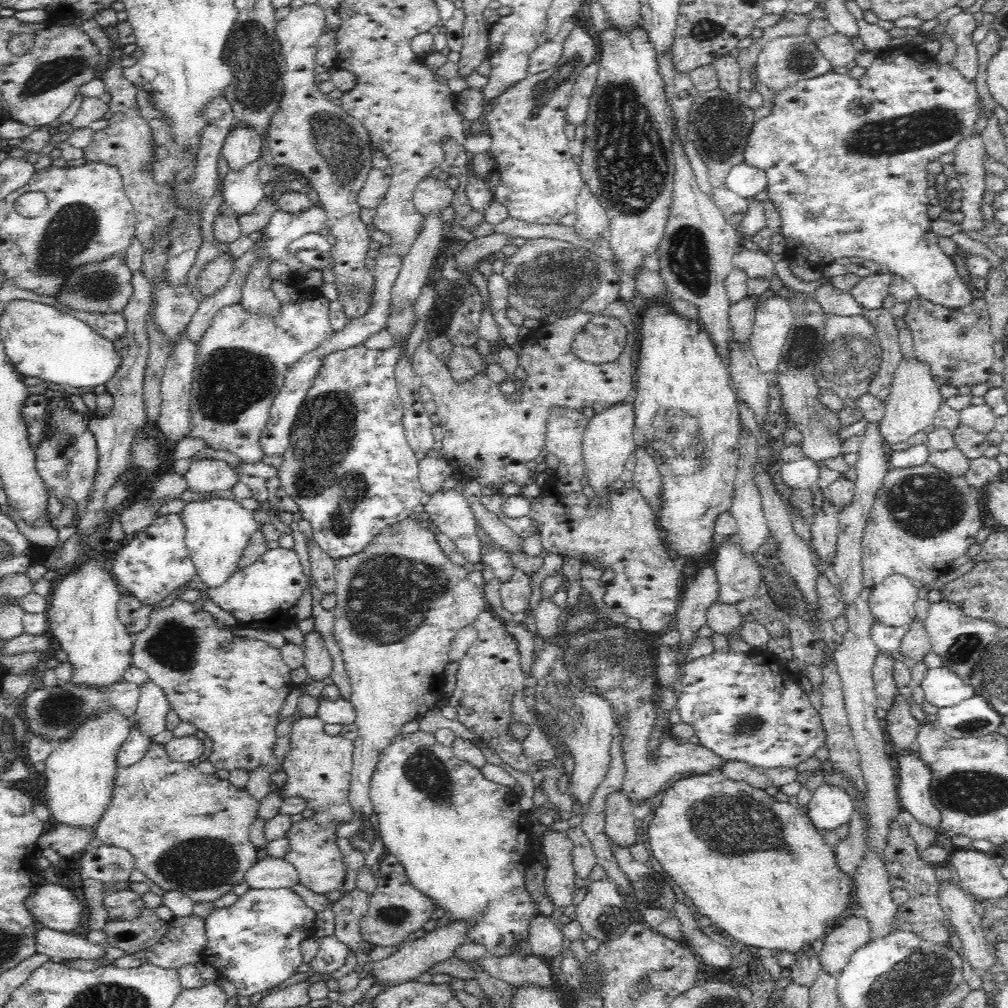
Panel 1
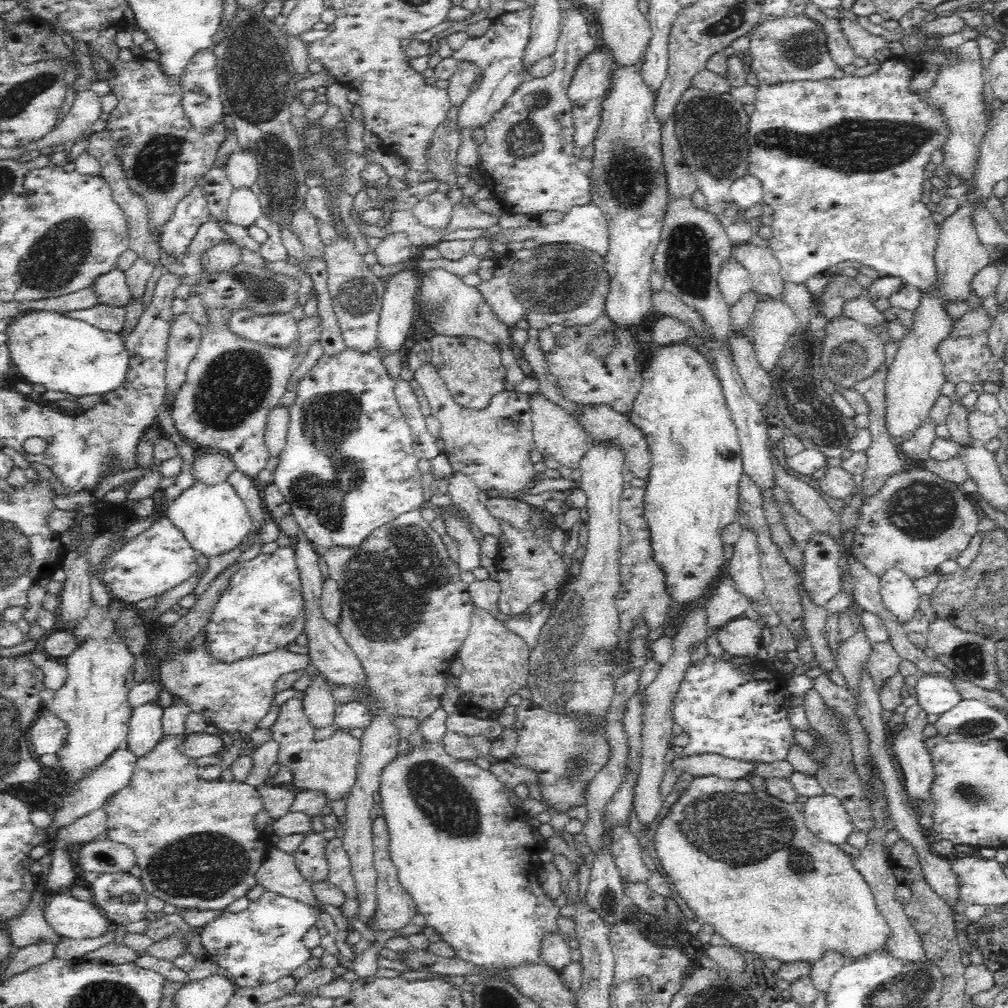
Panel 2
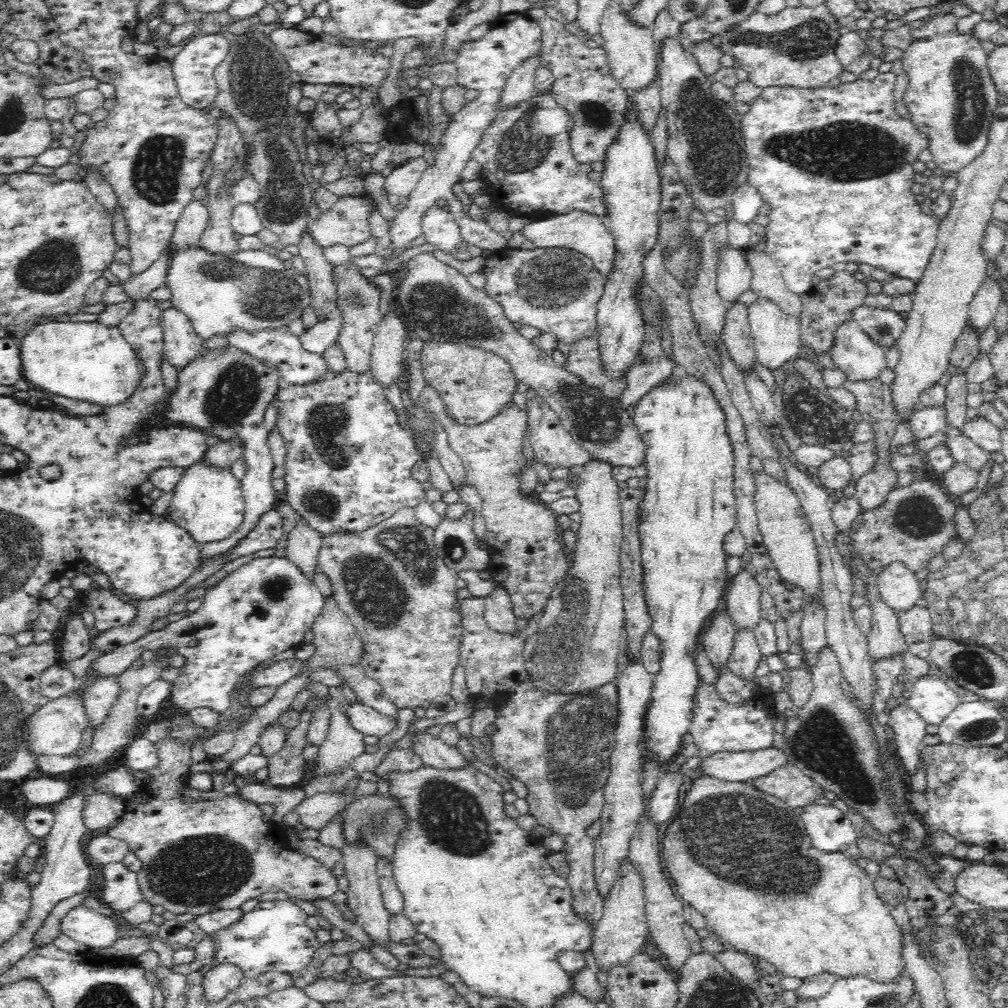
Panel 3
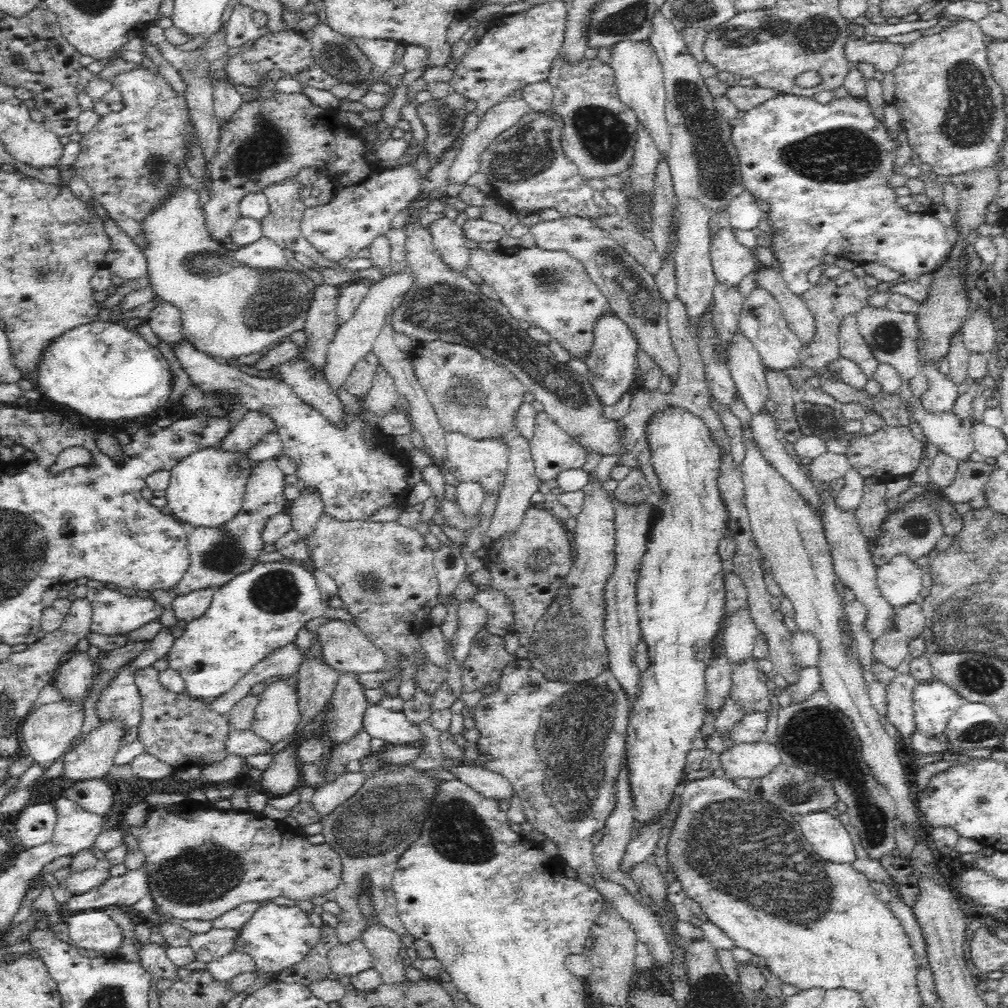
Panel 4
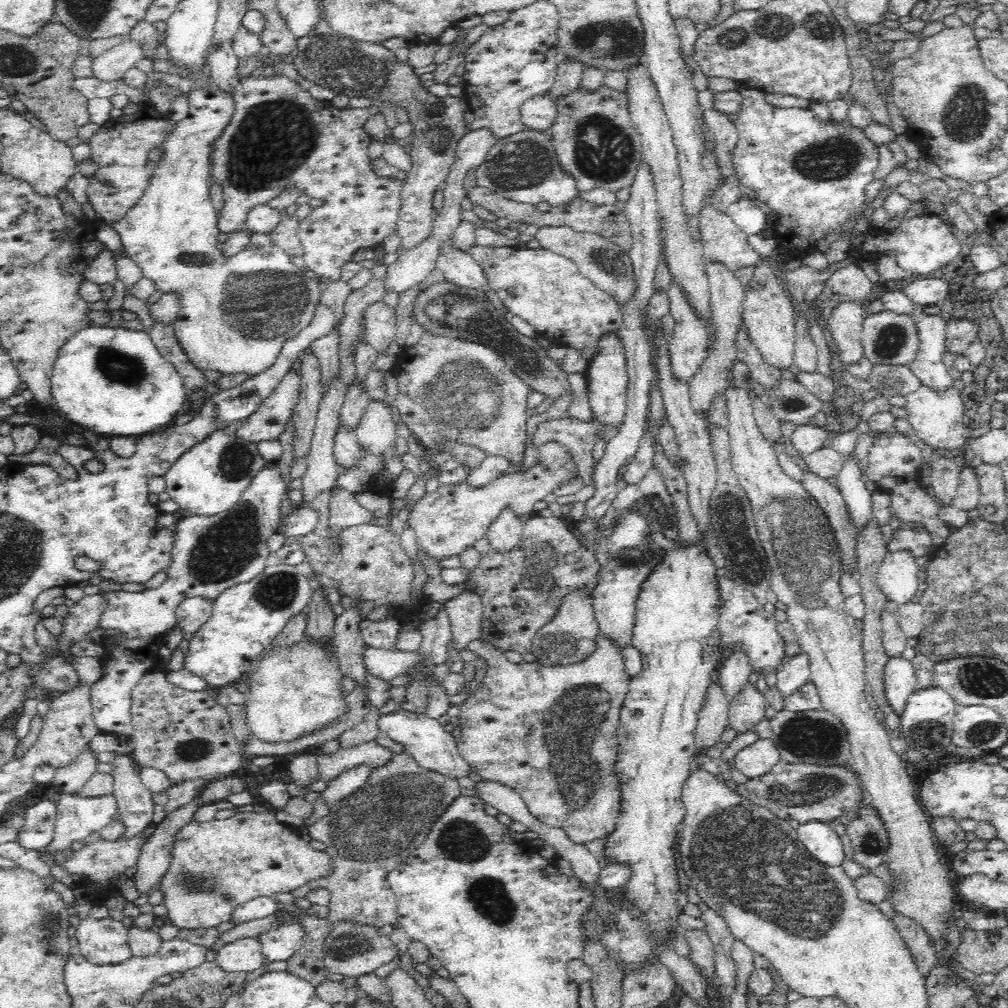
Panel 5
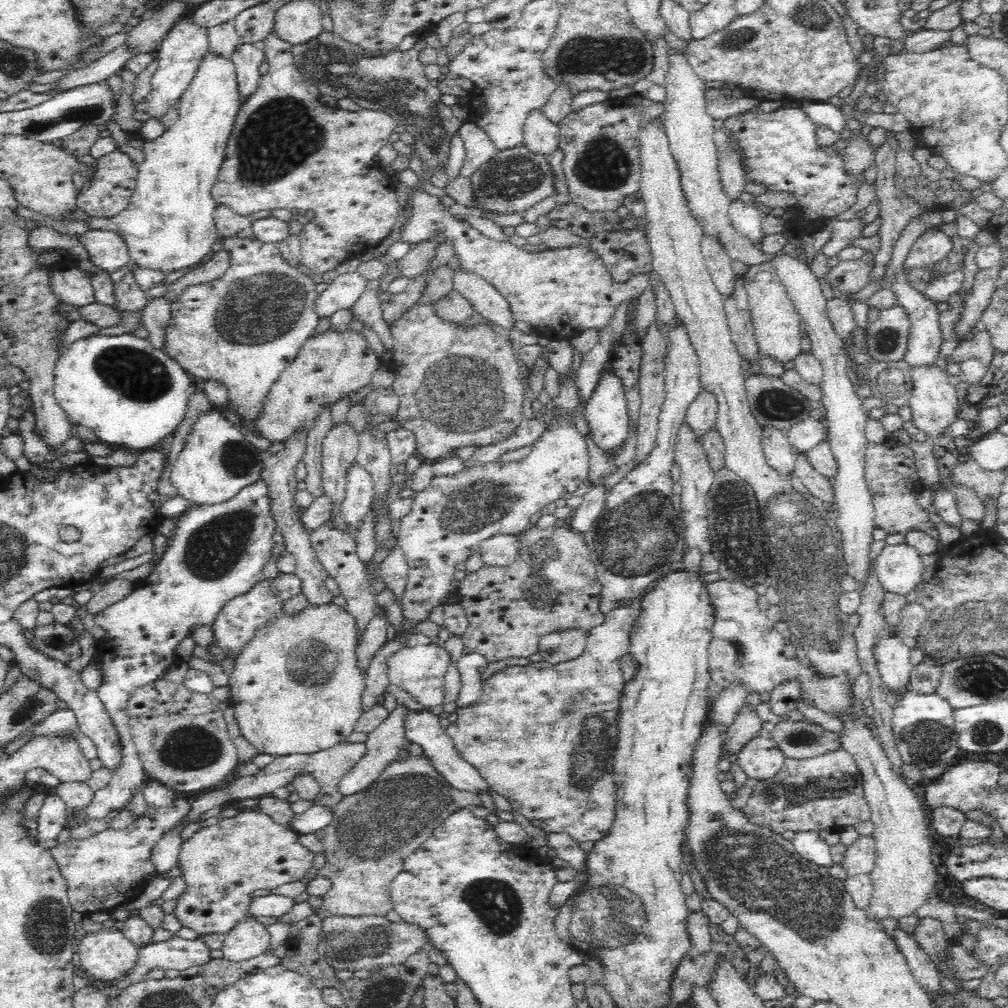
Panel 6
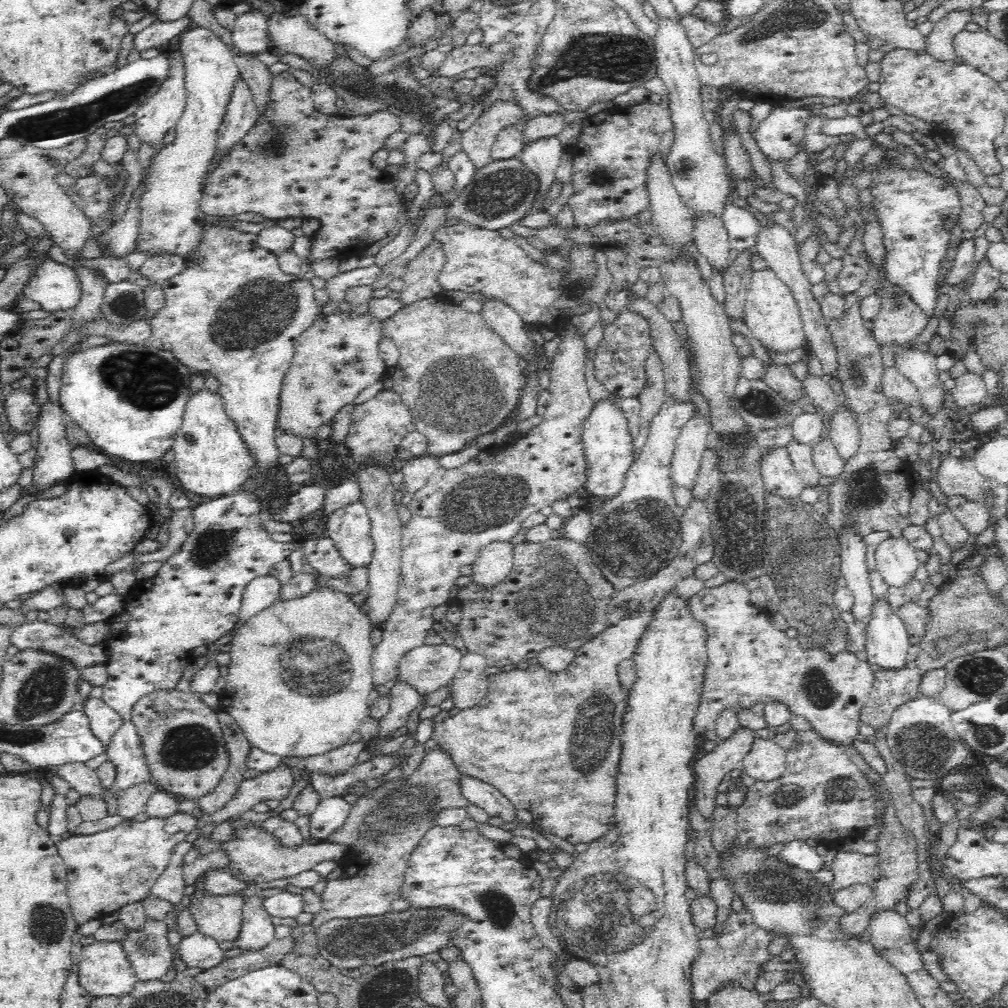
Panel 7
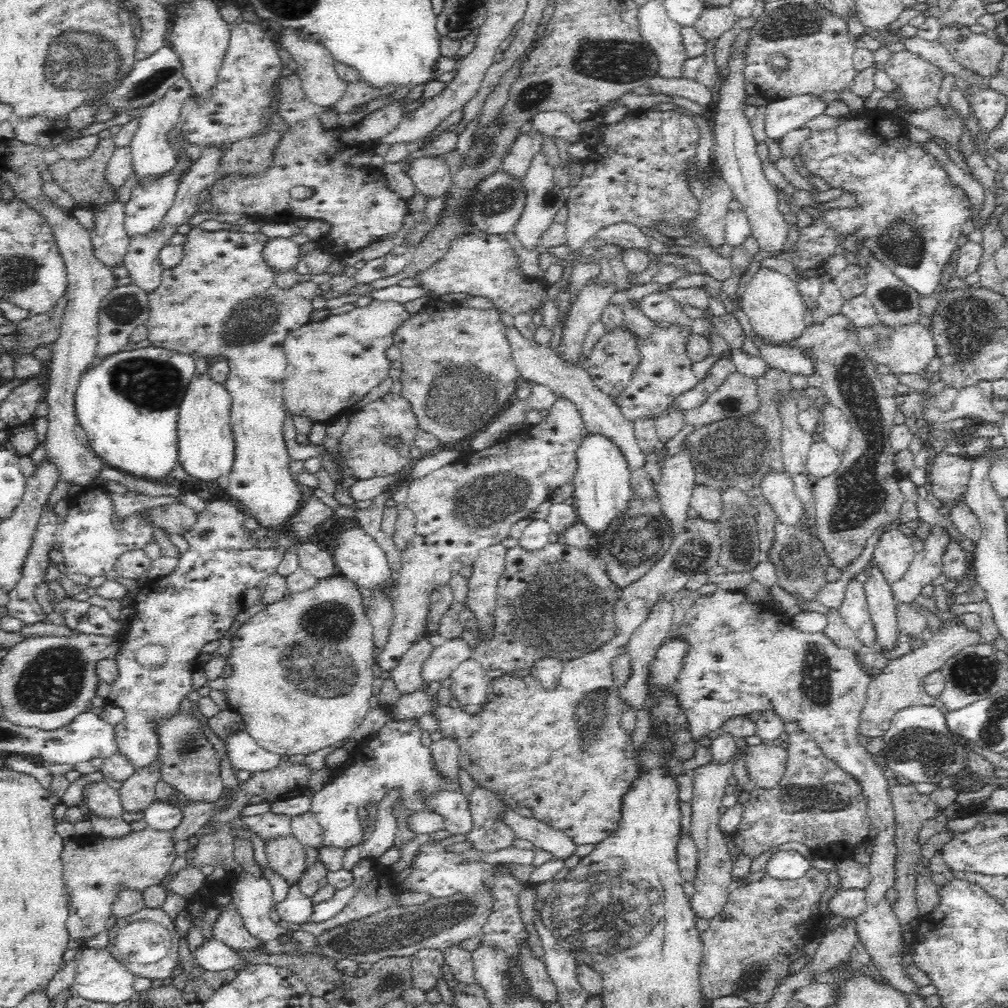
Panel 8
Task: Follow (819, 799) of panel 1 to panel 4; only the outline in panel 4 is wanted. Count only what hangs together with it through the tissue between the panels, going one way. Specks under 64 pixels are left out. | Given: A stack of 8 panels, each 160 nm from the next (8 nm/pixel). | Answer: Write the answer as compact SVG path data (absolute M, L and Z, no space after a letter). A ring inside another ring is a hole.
M830 813L808 814L800 820L799 826L820 858L836 864L851 864L857 859L850 834Z

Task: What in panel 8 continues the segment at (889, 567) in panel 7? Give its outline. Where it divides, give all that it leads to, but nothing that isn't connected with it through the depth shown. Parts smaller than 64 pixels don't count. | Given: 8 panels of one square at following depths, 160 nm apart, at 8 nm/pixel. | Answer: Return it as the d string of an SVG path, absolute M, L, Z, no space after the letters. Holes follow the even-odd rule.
M896 528L882 533L873 552L872 560L880 565L886 580L893 583L908 572L914 555L911 537Z

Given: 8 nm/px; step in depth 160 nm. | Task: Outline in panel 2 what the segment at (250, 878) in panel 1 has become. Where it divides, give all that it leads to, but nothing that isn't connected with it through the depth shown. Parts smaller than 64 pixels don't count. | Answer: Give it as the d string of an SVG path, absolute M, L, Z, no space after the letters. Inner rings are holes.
M276 845L268 850L266 862L256 872L256 880L266 891L299 900L320 913L326 912L326 903L316 897L311 883L296 868L294 855Z

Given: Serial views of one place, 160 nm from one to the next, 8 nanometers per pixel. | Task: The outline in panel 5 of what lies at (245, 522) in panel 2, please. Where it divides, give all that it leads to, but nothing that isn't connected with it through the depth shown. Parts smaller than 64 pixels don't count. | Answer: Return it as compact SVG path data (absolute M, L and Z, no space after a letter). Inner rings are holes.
M217 428L209 432L204 440L193 444L183 452L163 477L166 480L166 492L169 498L180 505L179 516L193 514L210 516L235 505L240 495L252 483L252 479L258 476L265 466L265 460L257 450L257 443L245 441L232 430Z

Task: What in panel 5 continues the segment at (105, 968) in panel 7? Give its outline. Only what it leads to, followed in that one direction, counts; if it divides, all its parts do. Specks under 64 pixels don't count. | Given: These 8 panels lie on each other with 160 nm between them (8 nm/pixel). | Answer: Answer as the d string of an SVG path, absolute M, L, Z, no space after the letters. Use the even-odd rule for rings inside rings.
M112 917L80 919L76 925L80 954L96 966L117 966L132 958L127 928Z

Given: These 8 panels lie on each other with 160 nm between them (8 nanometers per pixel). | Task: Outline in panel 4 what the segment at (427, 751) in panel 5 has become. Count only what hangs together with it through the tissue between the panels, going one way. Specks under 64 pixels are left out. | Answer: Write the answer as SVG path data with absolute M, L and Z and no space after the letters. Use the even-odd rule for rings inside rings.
M378 704L371 705L368 708L363 719L363 726L371 738L381 738L386 743L395 746L410 748L422 747L420 748L420 752L424 751L430 742L430 740L426 738L426 734L420 730L420 724L415 724L408 720L403 712L392 712L392 710L386 710L386 708Z

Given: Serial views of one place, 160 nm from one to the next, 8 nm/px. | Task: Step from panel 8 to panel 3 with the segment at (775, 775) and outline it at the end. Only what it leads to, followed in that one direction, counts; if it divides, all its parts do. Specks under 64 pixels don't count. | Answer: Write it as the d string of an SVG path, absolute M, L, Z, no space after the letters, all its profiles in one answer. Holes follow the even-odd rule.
M762 748L754 752L720 752L703 758L702 774L728 782L746 783L786 766L784 752L778 748Z

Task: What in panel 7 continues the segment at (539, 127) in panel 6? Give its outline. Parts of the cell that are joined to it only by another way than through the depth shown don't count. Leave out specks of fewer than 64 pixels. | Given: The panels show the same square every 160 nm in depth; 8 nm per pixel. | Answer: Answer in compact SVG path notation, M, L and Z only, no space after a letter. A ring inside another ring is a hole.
M558 137L536 140L526 144L526 150L520 154L521 163L537 180L537 191L530 212L546 213L546 200L552 190L552 182L556 178L556 169L560 168L560 156L563 146Z

